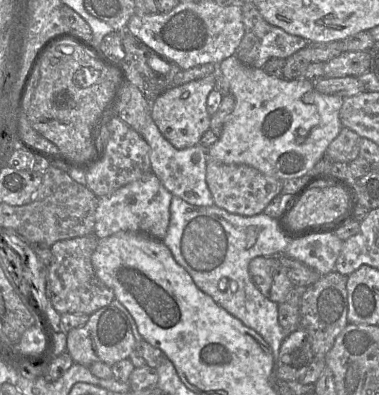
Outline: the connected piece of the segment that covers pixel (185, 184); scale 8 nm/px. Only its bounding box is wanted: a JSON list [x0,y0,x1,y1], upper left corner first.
[141,116,215,207]

